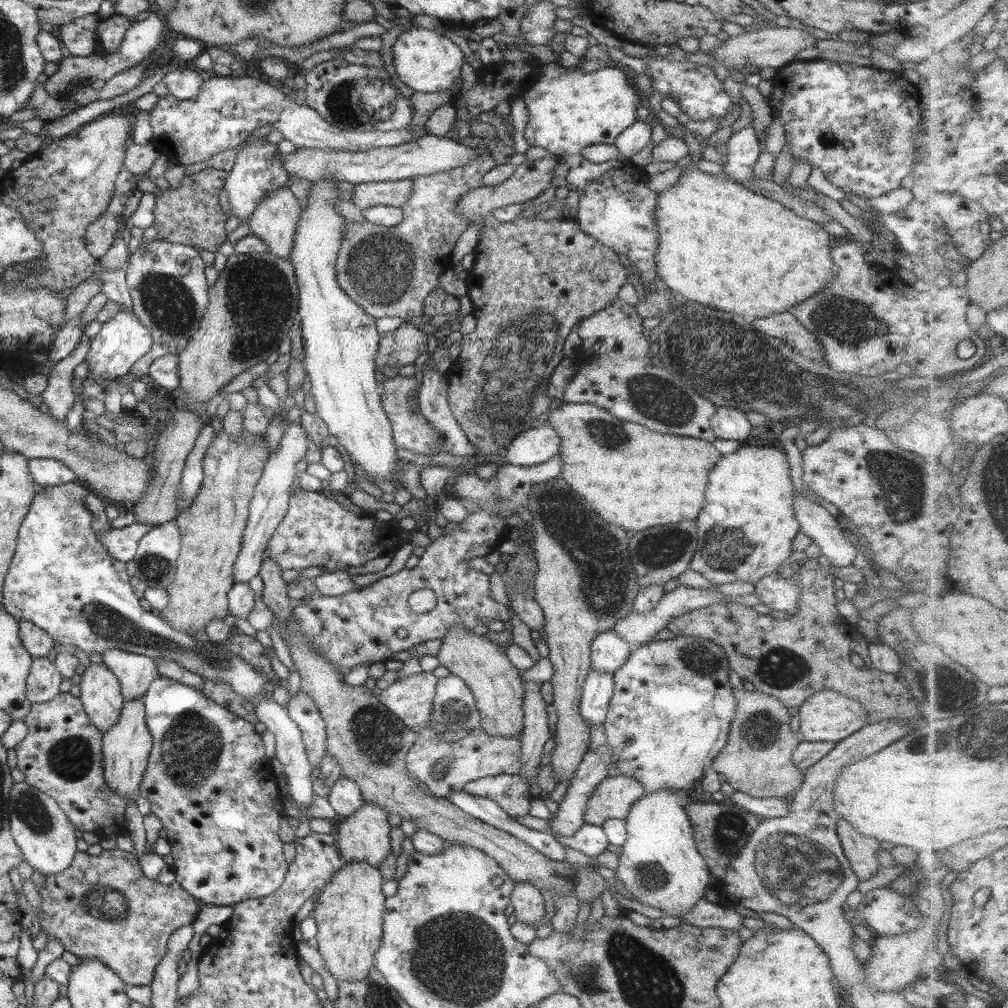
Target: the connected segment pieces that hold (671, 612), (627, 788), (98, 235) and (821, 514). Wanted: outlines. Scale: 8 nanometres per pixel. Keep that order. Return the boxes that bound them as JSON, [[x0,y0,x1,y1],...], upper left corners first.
[[613,584,760,647],[584,775,646,826],[85,194,128,260],[794,492,858,571]]

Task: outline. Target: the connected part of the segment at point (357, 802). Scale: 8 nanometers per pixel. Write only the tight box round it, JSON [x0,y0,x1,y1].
[327,776,363,819]

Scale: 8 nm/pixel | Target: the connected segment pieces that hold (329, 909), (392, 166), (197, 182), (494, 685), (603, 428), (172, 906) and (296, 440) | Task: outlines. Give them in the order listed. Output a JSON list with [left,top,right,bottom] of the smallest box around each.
[[315,862,386,982],[282,135,480,184],[153,167,228,253],[437,626,525,739],[546,403,722,532],[38,847,202,986],[234,422,308,581]]

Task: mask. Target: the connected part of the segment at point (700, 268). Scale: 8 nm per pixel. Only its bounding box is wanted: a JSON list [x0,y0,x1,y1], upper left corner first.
[655,163,837,320]

